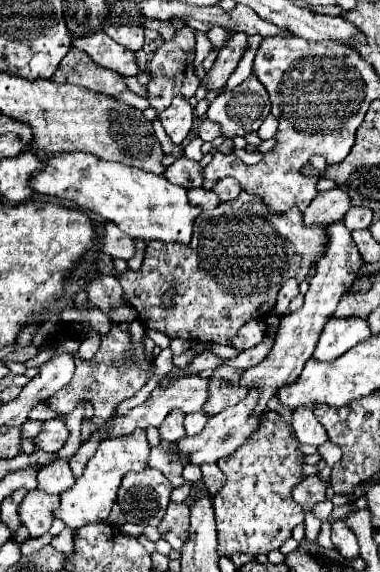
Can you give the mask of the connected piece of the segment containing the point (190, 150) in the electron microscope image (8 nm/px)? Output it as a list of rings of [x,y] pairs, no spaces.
[[[196,136],[196,138],[194,138],[194,140],[184,148],[184,156],[186,156],[186,158],[190,158],[190,160],[194,160],[194,162],[200,162],[200,160],[202,160],[202,156],[204,156],[204,154],[202,154],[202,150],[200,150],[200,148],[202,148],[202,144],[204,144],[204,142],[202,142],[202,138],[198,138],[198,136]]]

